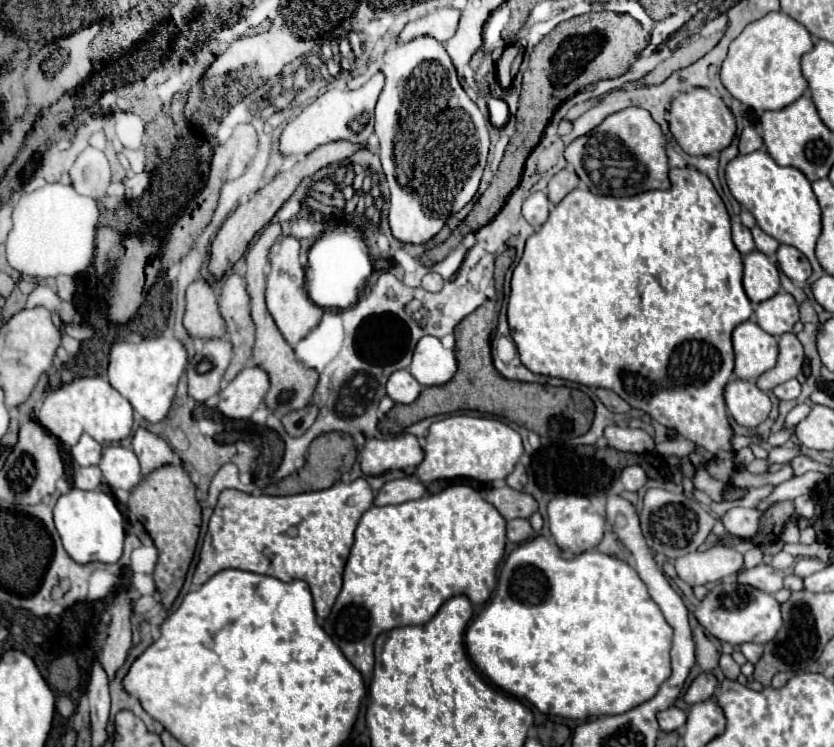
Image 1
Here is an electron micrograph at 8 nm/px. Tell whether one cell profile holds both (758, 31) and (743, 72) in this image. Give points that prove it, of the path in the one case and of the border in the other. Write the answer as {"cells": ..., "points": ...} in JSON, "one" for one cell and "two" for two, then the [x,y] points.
{"cells":"one","points":[[750,37]]}

